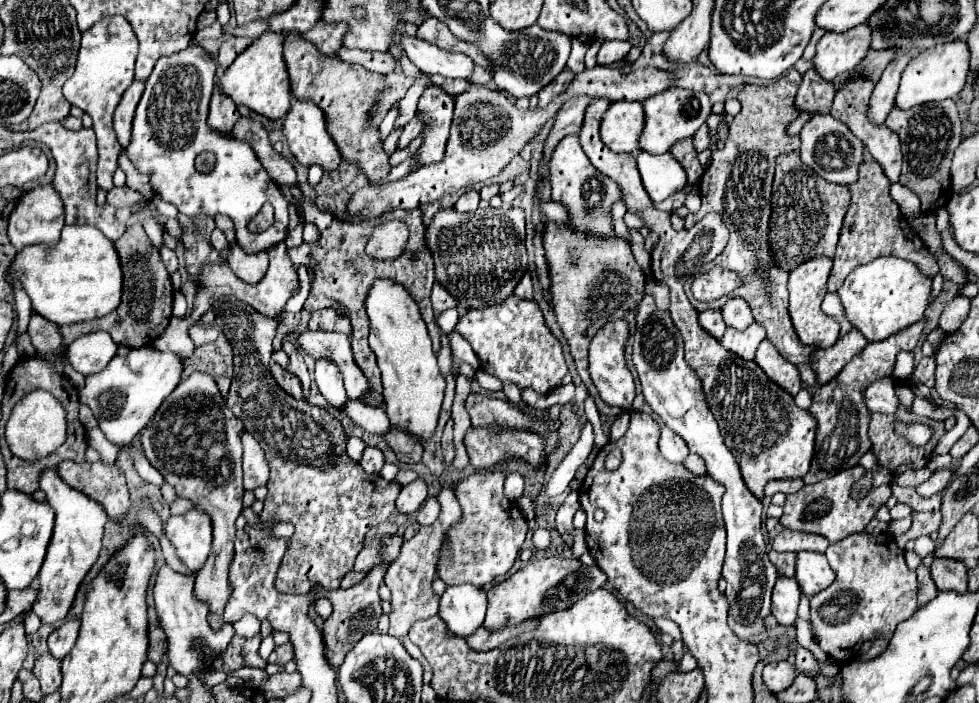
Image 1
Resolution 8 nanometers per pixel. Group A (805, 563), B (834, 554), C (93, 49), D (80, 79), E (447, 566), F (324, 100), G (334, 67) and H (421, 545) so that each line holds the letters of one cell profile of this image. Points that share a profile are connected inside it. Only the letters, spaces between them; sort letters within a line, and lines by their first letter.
A
B
C D
E
F G
H

